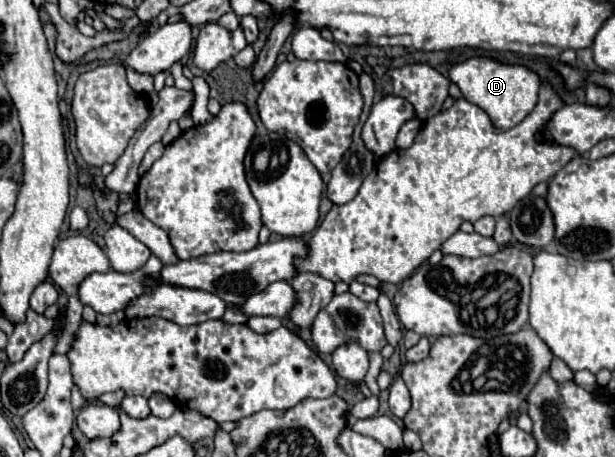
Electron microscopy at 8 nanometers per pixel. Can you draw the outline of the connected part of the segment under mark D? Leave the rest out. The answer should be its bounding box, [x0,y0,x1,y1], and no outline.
[450,58,540,132]

